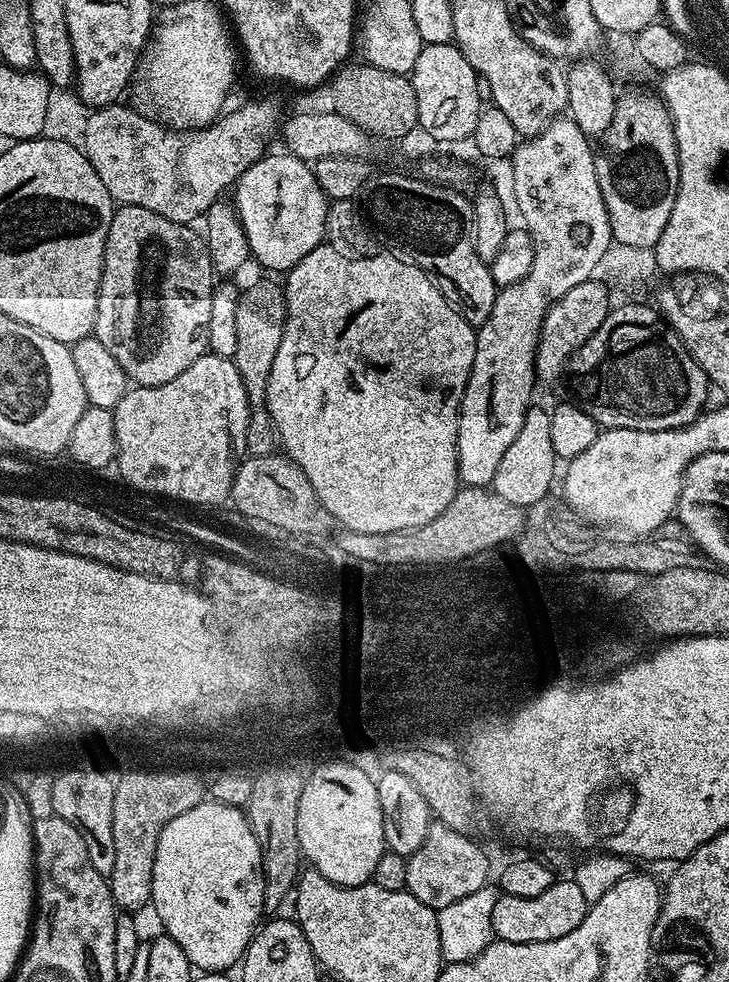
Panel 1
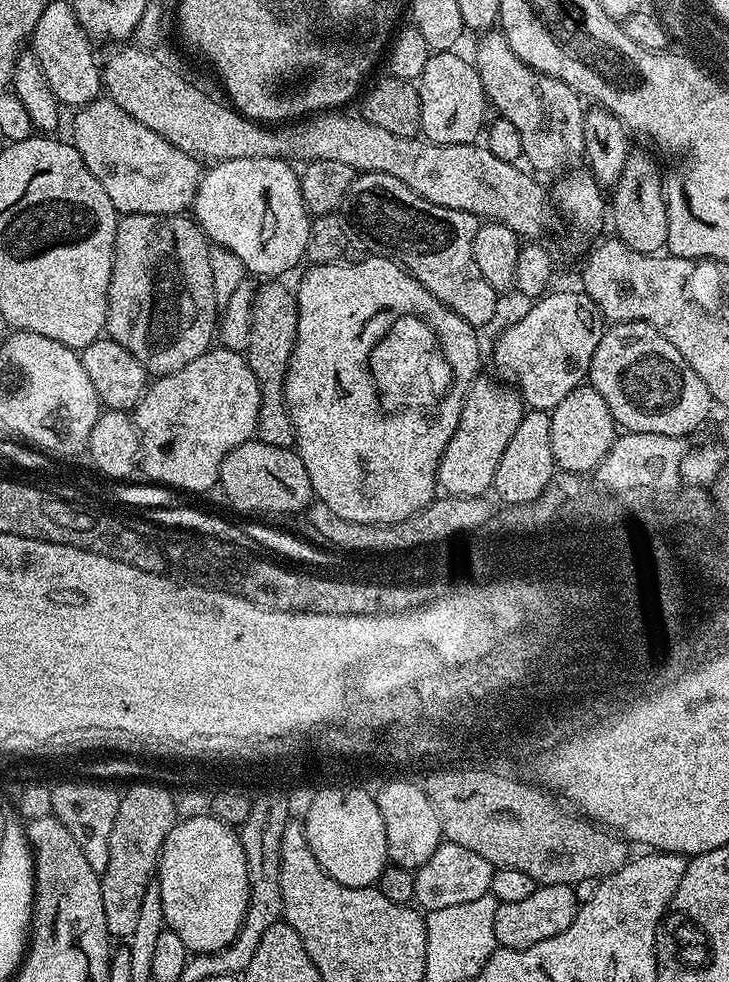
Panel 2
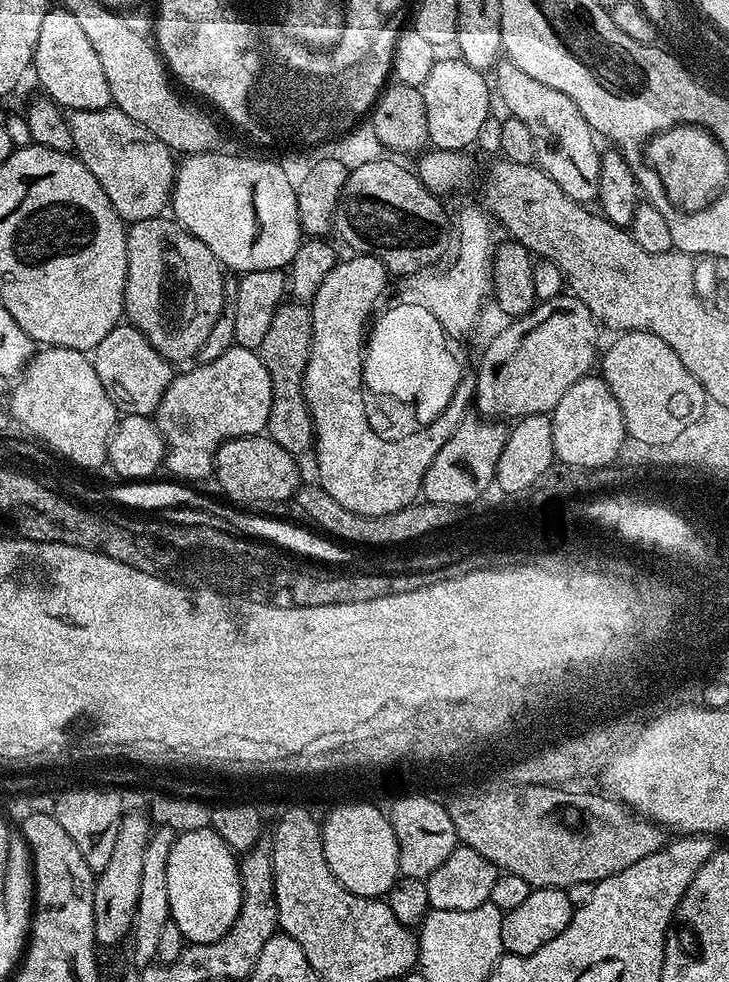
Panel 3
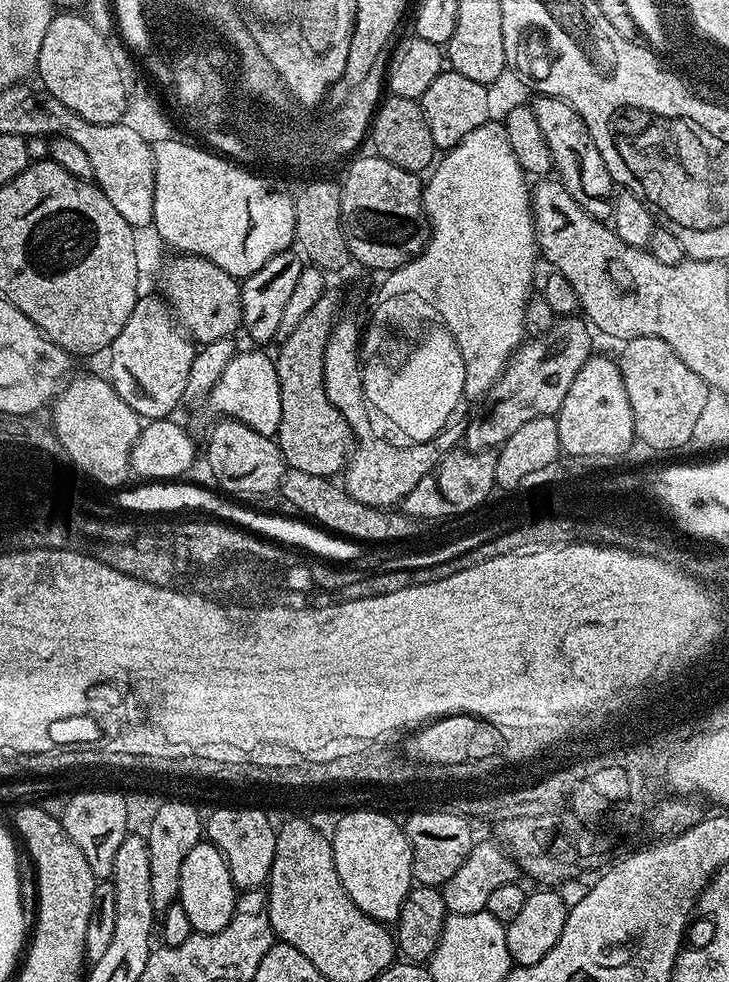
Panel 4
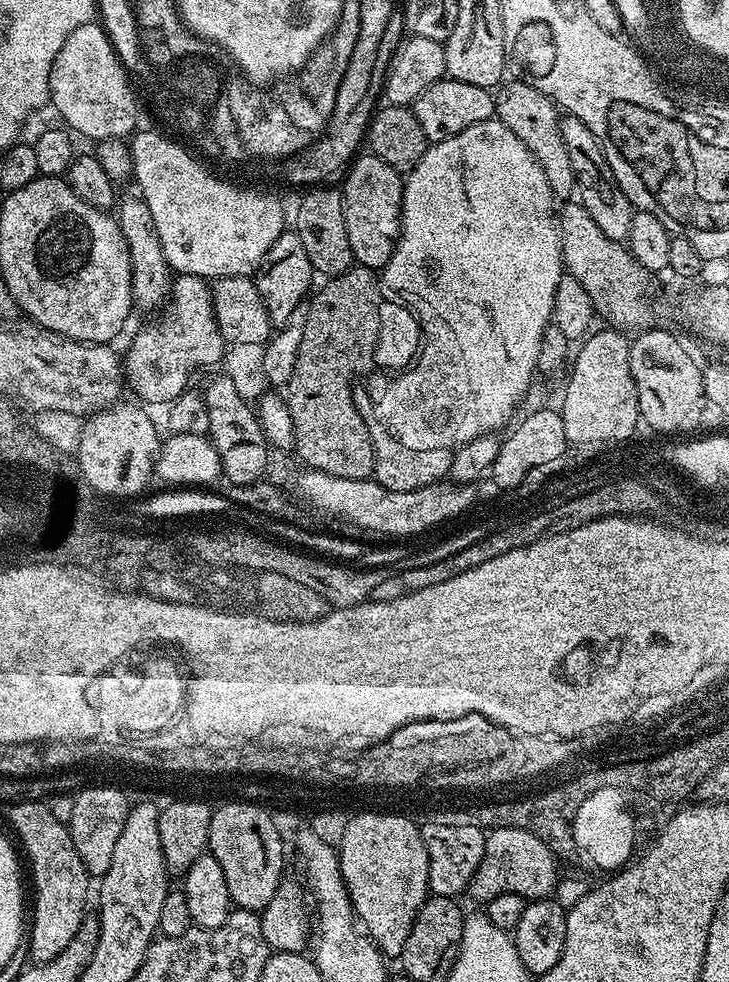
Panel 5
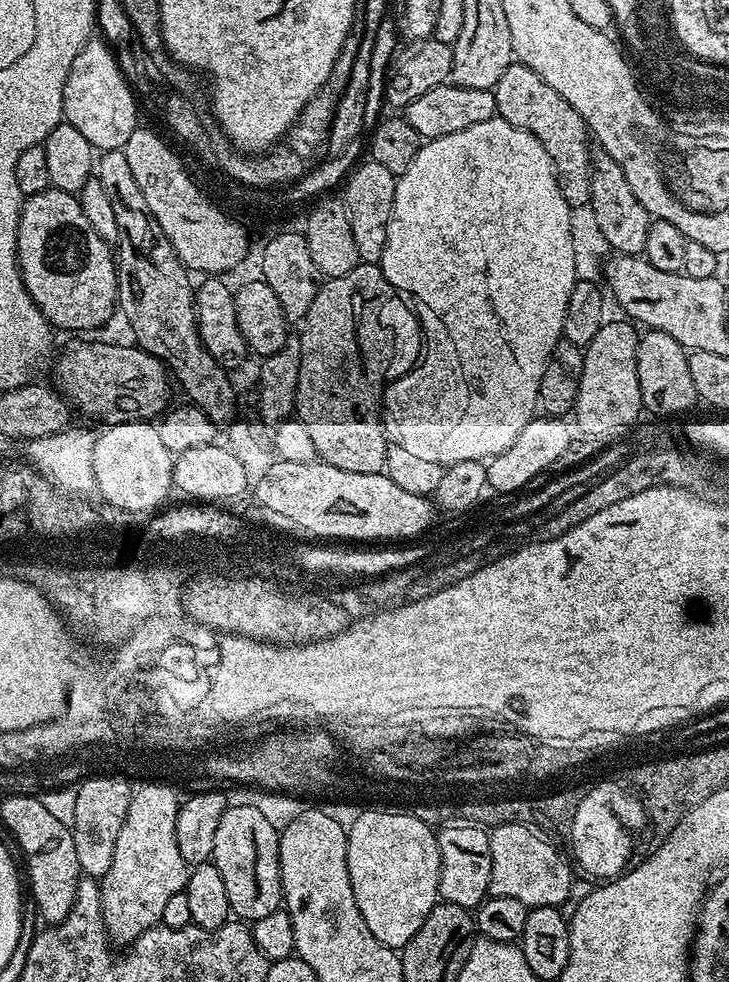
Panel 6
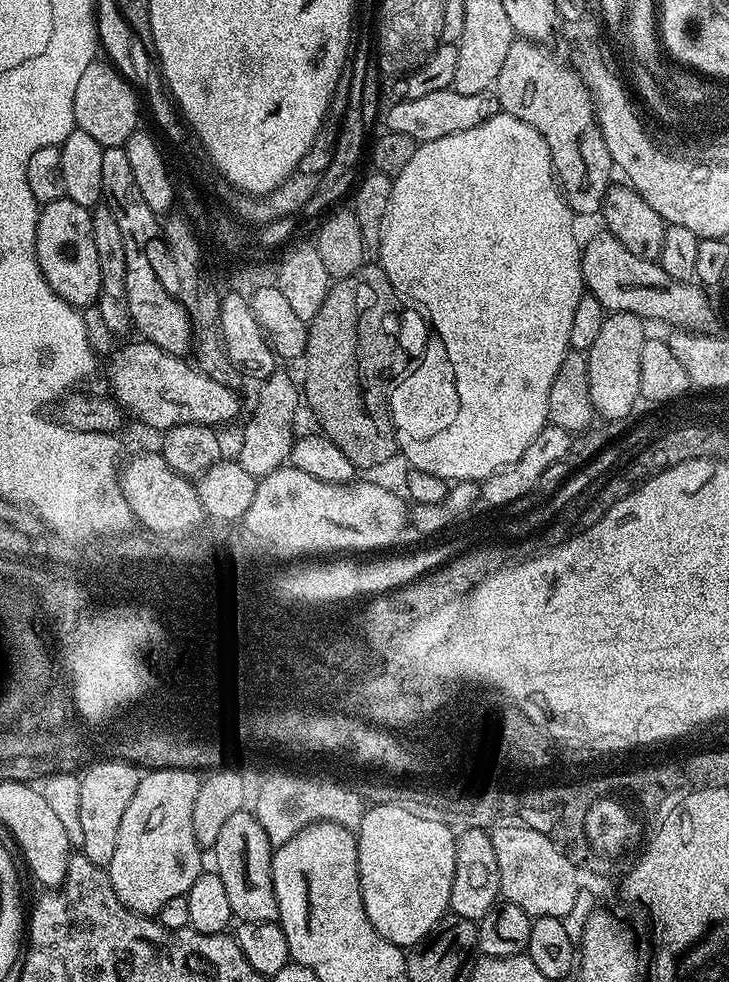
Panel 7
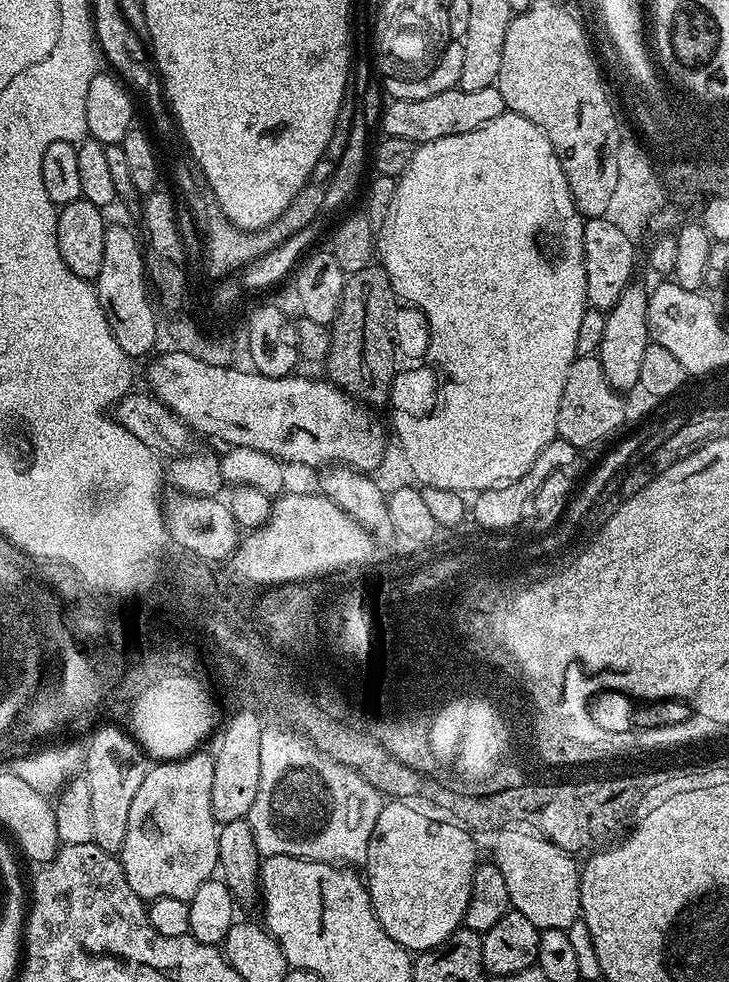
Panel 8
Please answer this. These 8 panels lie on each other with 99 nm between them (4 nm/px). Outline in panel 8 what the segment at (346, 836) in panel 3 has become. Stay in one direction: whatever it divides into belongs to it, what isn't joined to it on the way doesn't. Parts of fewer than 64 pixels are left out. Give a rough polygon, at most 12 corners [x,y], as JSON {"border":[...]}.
{"border":[[403,803],[366,865],[382,930],[409,953],[463,925],[472,832]]}

